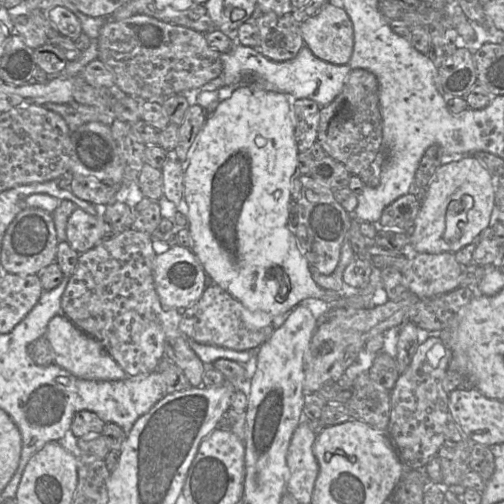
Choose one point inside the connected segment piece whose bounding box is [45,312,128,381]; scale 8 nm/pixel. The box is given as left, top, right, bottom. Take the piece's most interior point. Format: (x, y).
(80, 354)

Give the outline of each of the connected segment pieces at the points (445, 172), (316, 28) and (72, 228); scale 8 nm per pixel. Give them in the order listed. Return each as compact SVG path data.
M476 155L441 164L435 170L410 233L417 253L456 253L490 227L495 206L496 183Z
M327 1L314 16L300 24L304 45L319 59L346 64L353 51L353 27L345 10Z
M77 207L70 215L67 222L67 242L75 251L82 254L96 246L104 237L104 219L102 207L97 208L97 215L92 215Z

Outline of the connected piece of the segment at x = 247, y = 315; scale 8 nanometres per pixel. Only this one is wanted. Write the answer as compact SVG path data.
M211 283L201 298L189 308L181 311L181 332L201 344L219 346L236 351L257 349L271 334L271 326L255 327L256 318L243 304L217 284Z

